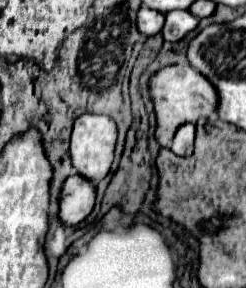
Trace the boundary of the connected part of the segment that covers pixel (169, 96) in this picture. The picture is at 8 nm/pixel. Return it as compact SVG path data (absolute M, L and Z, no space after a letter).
M163 66L157 70L149 80L149 92L151 102L155 108L155 140L159 146L169 146L173 140L173 134L181 122L197 122L199 118L209 118L217 106L217 94L207 78L197 74L197 70L191 70L191 66Z

